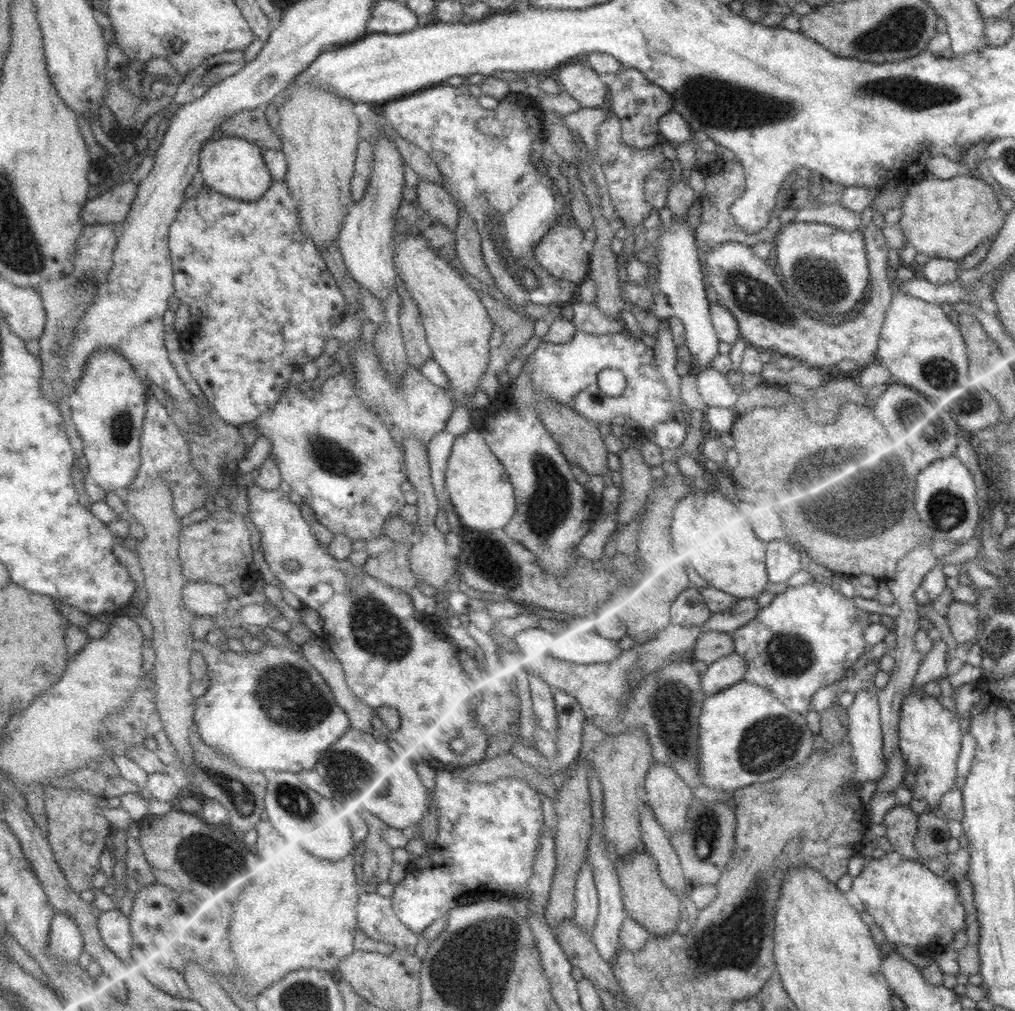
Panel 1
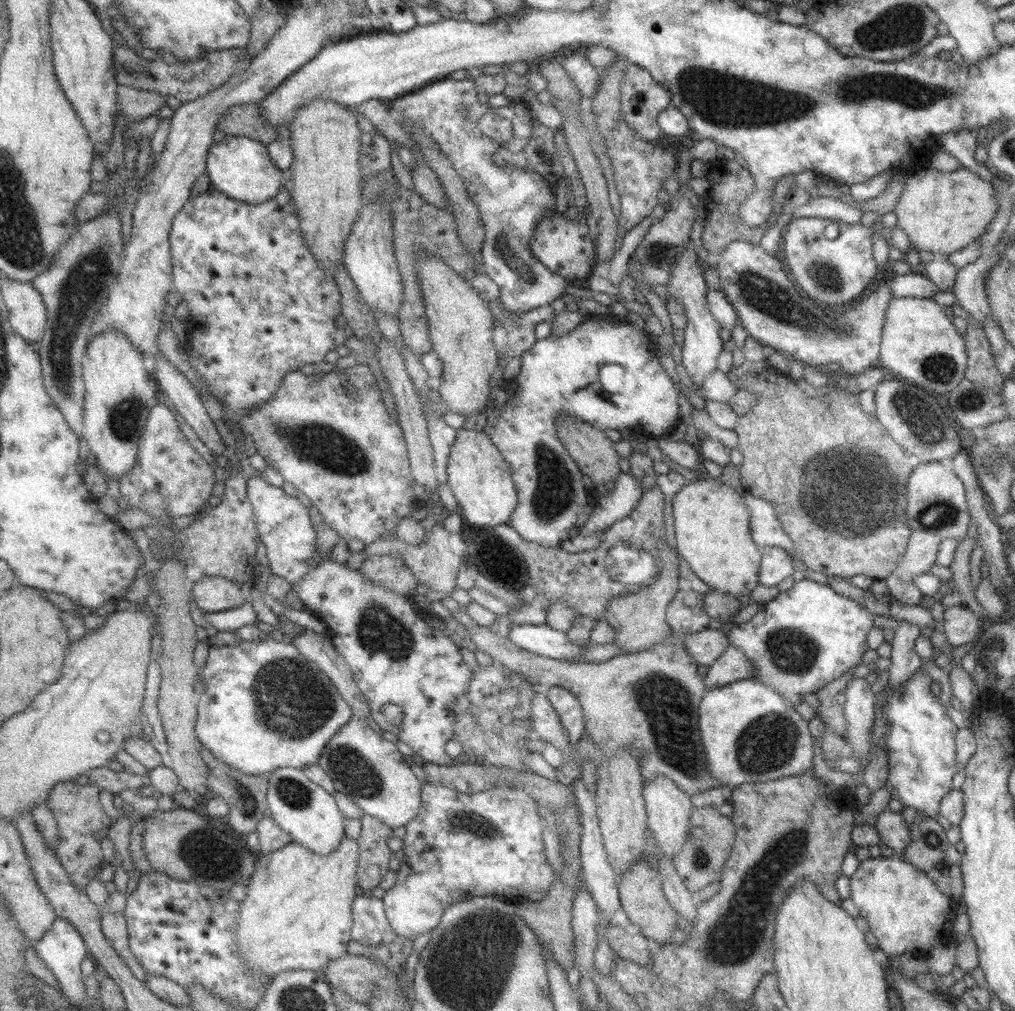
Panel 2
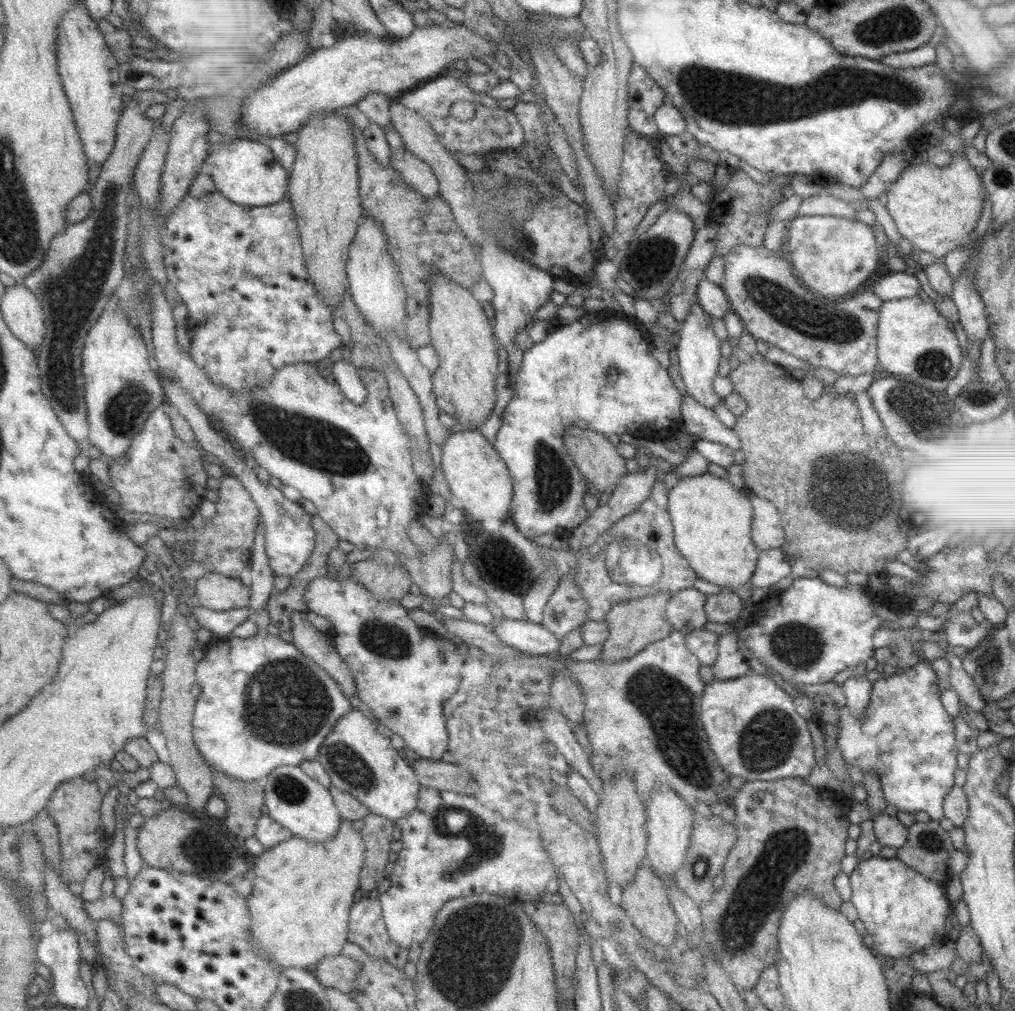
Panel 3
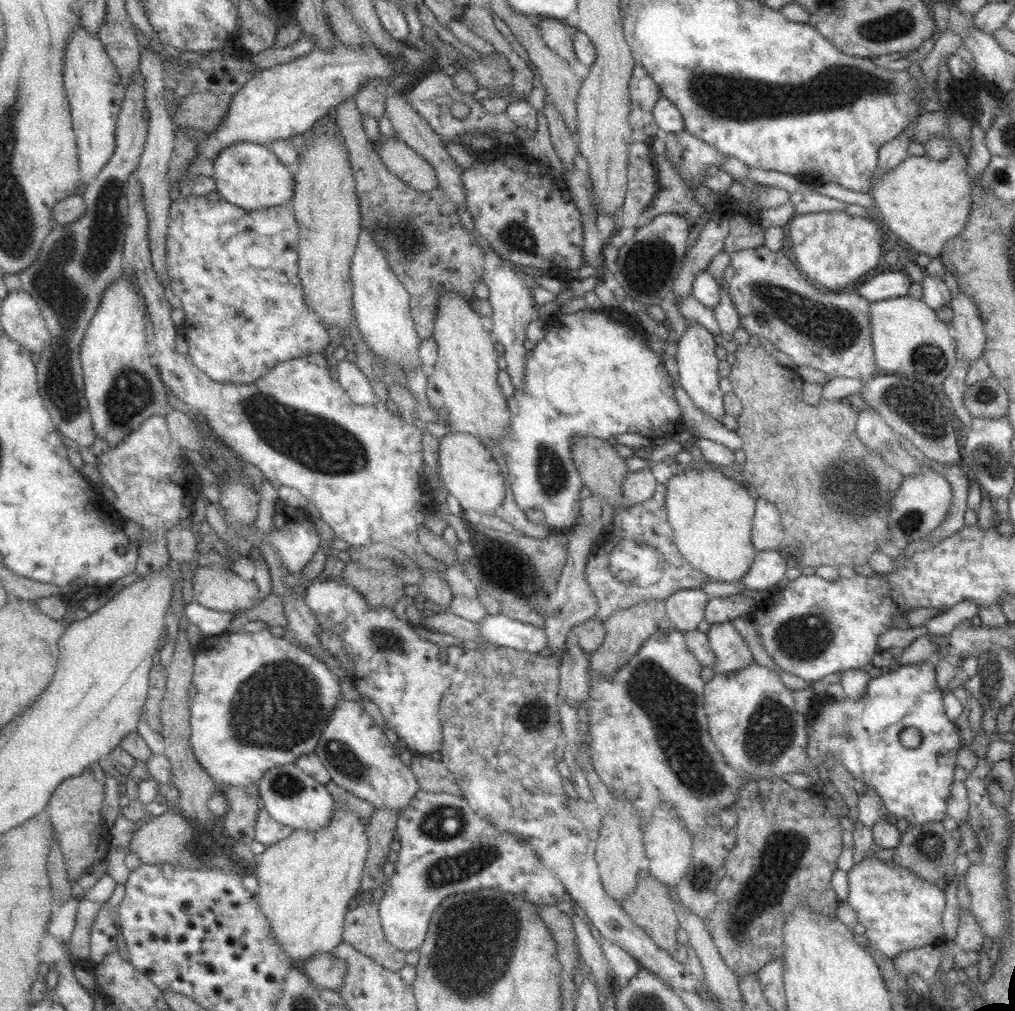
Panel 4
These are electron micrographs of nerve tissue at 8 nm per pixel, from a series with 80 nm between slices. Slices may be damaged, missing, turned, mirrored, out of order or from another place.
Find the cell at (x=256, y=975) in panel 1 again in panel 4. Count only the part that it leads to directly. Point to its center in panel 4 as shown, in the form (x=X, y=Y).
(x=304, y=883)

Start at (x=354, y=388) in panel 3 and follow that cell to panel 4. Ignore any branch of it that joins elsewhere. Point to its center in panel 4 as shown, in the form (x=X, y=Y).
(x=360, y=390)

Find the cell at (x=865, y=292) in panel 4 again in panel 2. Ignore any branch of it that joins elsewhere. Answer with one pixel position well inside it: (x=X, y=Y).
(x=914, y=285)

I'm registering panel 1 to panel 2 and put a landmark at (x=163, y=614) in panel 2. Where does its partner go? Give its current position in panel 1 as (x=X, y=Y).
(x=159, y=617)

